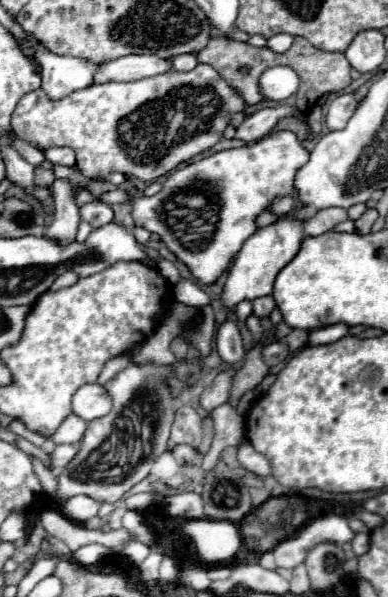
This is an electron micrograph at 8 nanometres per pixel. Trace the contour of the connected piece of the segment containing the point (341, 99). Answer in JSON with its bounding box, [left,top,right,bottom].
[327,94,359,130]

